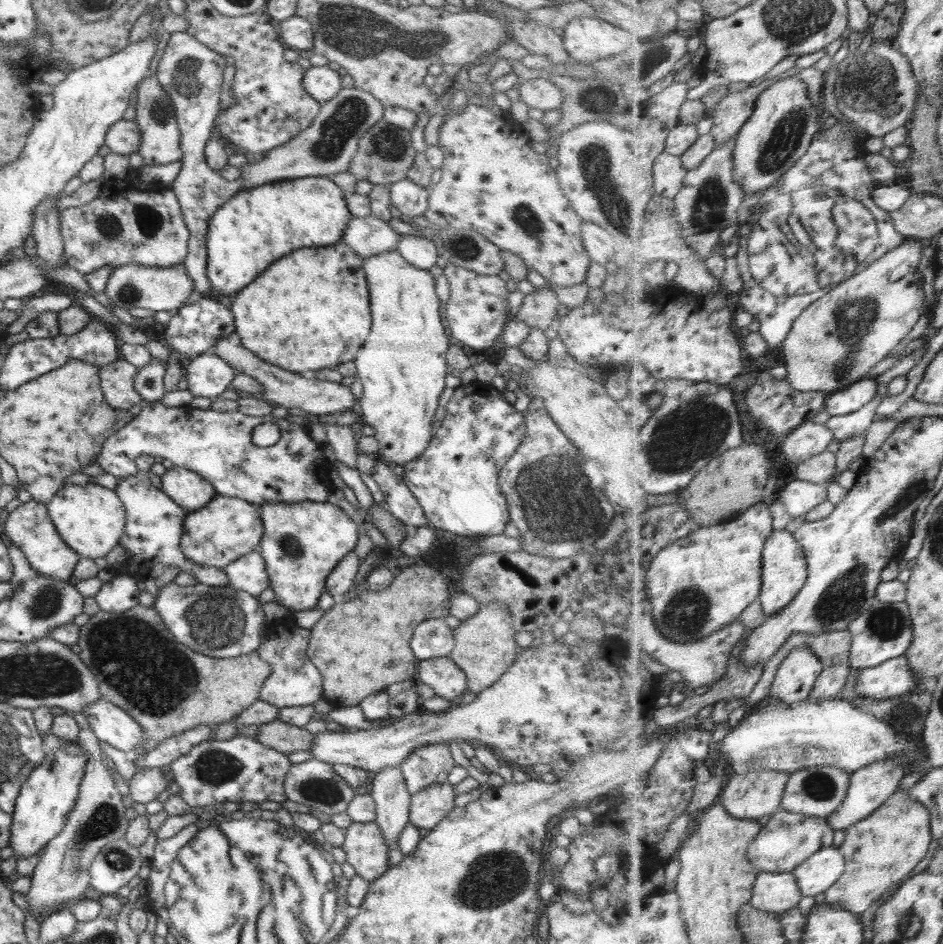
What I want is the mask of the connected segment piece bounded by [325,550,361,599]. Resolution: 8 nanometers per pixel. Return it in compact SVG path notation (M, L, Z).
M350 551L342 560L334 567L334 570L328 575L325 582L325 590L336 599L340 599L354 585L354 578L358 574L358 567L361 560L354 551Z

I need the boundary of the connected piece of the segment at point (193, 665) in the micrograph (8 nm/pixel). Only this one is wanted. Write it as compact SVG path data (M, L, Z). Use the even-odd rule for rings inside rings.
M140 604L120 613L99 611L79 630L78 656L98 682L98 692L132 716L143 730L144 741L136 747L136 751L130 757L134 755L140 758L152 748L156 748L162 740L178 736L195 726L217 726L232 721L259 699L264 680L271 672L268 664L260 660L257 651L234 659L218 659L186 648L184 644L174 640L174 636L166 629L156 610Z

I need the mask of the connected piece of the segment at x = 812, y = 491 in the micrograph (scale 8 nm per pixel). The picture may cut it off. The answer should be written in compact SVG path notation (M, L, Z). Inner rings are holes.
M797 478L786 484L780 492L779 500L793 518L806 517L810 510L828 500L828 485Z

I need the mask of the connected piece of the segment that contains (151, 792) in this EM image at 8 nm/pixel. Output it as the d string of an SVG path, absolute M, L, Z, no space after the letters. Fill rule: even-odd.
M161 768L138 769L130 779L129 796L134 802L145 805L156 800L165 788L167 784Z

